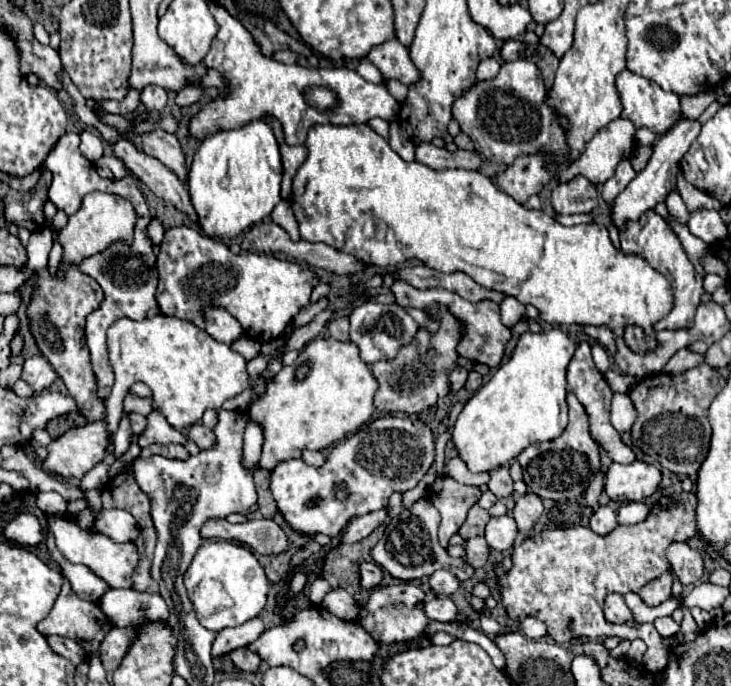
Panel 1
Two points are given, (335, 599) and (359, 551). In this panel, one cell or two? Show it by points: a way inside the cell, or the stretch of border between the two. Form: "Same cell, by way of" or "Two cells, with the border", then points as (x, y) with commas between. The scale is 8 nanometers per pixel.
Two cells, with the border (332, 588), (343, 588), (344, 590), (347, 590), (361, 607)

